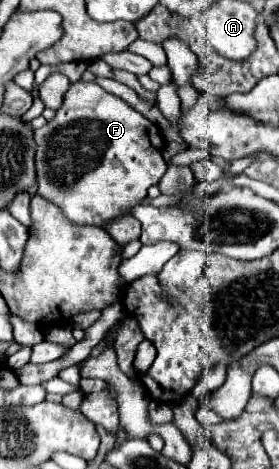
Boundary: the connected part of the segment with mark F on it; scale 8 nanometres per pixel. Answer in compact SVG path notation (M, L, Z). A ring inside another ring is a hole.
M74 82L62 100L62 106L56 110L56 116L48 120L46 126L34 130L34 142L34 162L38 170L36 194L56 204L62 214L78 226L104 226L118 216L130 214L130 210L146 198L146 190L152 184L158 184L166 172L166 162L160 152L164 146L160 128L94 82Z

